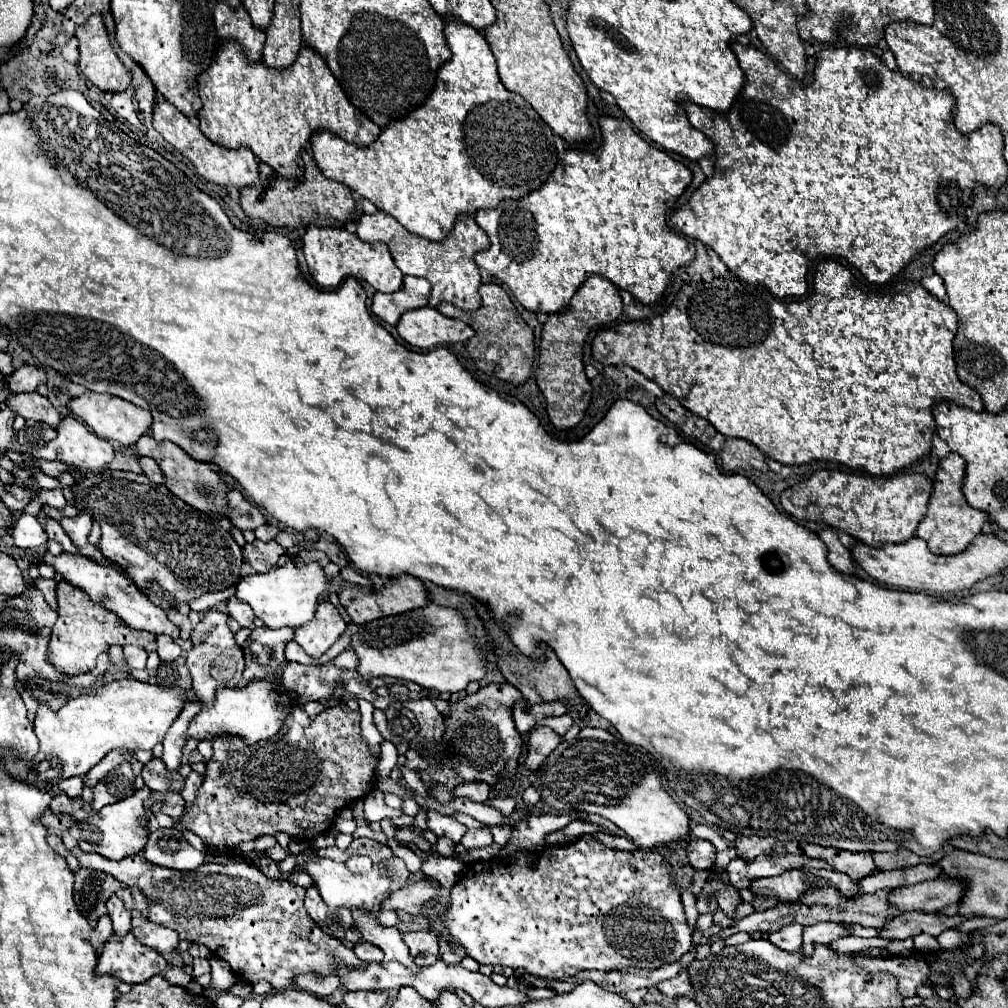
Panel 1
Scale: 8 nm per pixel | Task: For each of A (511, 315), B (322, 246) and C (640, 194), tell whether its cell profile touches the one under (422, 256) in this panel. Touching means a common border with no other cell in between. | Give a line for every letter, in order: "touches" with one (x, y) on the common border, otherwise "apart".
A: touches (462, 308)
B: touches (387, 248)
C: touches (487, 238)

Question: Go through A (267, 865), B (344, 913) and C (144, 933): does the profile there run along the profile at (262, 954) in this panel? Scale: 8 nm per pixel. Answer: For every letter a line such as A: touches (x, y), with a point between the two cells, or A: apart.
A: touches (268, 877)
B: touches (315, 922)
C: touches (165, 926)

